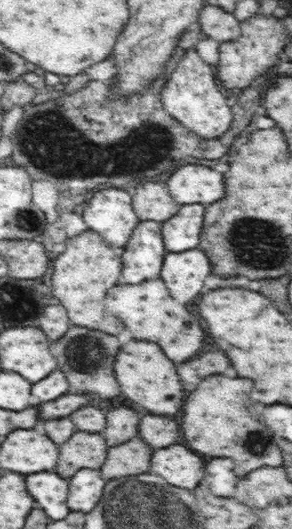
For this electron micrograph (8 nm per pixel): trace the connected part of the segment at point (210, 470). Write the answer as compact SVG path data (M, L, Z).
M212 458L212 462L206 464L206 474L204 474L202 483L206 484L214 495L232 498L236 492L236 483L240 478L234 472L232 460Z

